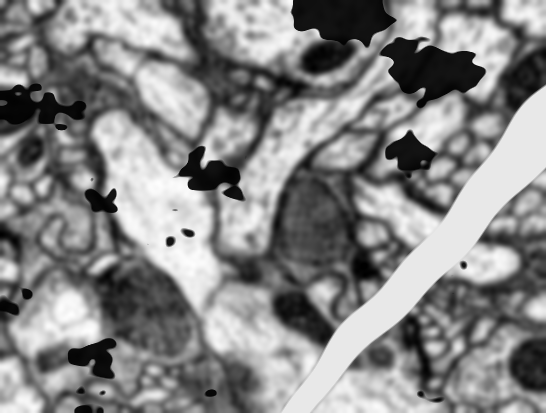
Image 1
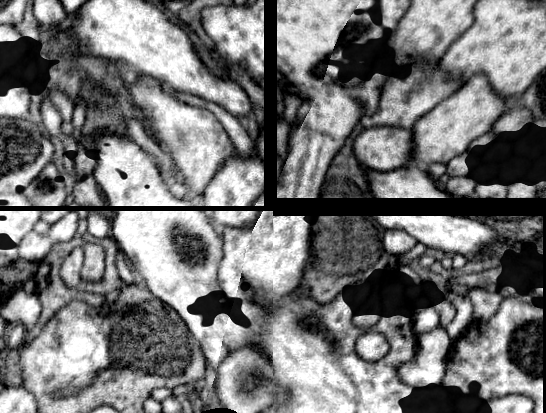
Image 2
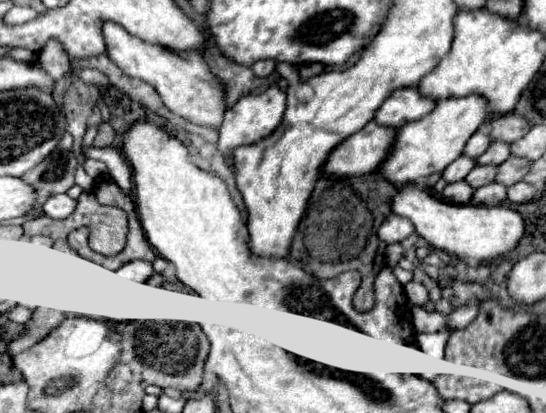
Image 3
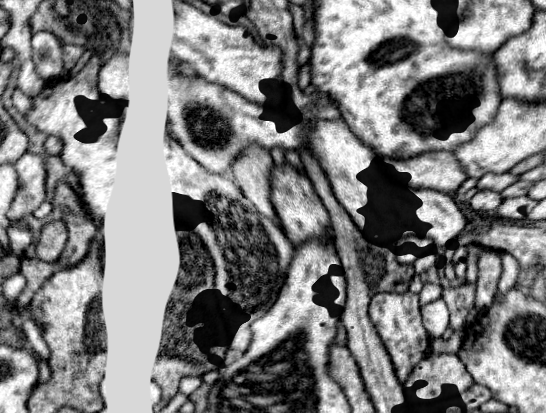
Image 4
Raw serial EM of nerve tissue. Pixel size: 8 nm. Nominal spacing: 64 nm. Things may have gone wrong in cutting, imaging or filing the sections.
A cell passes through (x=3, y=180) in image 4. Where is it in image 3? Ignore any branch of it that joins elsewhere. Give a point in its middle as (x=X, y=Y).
(x=2, y=198)

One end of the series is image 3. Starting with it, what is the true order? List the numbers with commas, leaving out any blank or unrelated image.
3, 1, 2, 4

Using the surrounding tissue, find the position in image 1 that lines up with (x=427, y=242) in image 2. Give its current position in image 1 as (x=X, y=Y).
(x=407, y=238)

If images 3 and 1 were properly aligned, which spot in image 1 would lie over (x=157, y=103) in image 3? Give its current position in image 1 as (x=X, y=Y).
(x=134, y=101)

